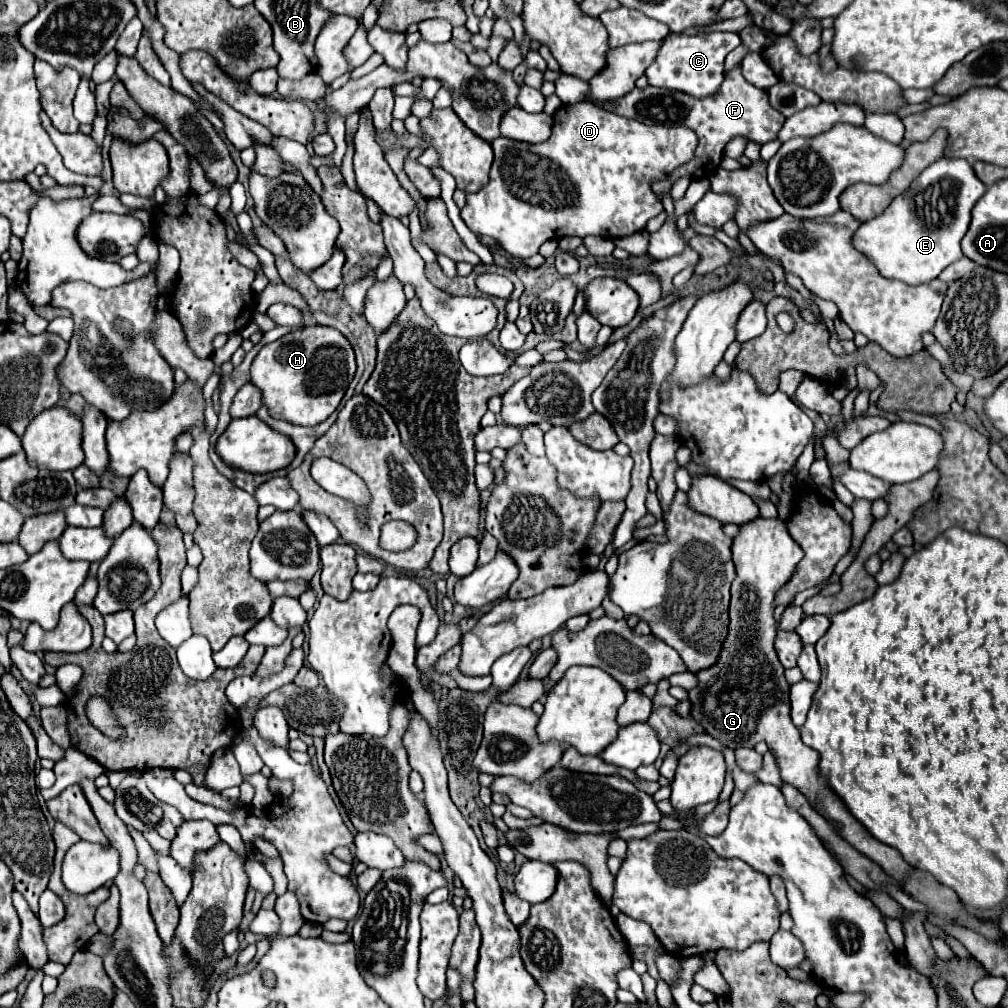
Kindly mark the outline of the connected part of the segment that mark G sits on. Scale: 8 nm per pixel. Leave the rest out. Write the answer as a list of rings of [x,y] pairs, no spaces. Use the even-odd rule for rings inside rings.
[[[755,519],[751,523],[741,525],[741,533],[733,539],[731,545],[733,563],[737,577],[731,583],[731,603],[729,603],[729,635],[723,641],[721,655],[717,663],[695,673],[697,685],[689,691],[691,701],[691,719],[697,721],[707,735],[719,739],[729,749],[739,747],[755,747],[759,741],[765,741],[769,751],[773,753],[783,781],[795,785],[803,795],[807,795],[809,803],[815,805],[819,801],[819,811],[833,821],[843,825],[843,839],[849,841],[857,851],[873,859],[895,879],[905,881],[903,891],[913,895],[917,901],[925,903],[933,913],[953,917],[965,927],[979,931],[985,937],[997,937],[999,929],[991,923],[981,923],[971,919],[955,891],[939,885],[931,875],[911,869],[903,863],[901,855],[889,847],[867,835],[867,831],[853,819],[853,815],[845,809],[845,805],[837,799],[831,789],[827,791],[825,783],[819,777],[819,753],[807,747],[801,741],[799,729],[791,723],[791,703],[789,703],[789,685],[785,683],[783,665],[775,653],[775,635],[779,623],[773,617],[775,611],[775,595],[779,587],[783,587],[793,573],[797,571],[799,561],[803,559],[803,549],[791,539],[785,521],[781,519]]]

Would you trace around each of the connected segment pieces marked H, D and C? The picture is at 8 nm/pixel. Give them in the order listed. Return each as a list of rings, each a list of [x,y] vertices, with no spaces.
[[[311,325],[311,327],[299,327],[287,333],[285,337],[265,345],[251,365],[251,383],[255,383],[261,389],[263,403],[269,407],[269,413],[275,419],[285,419],[295,425],[313,427],[323,423],[339,407],[349,383],[355,377],[355,369],[357,369],[355,353],[347,337],[333,327]]]
[[[591,101],[561,105],[553,119],[553,135],[547,143],[531,145],[507,137],[495,139],[491,143],[495,159],[489,183],[477,193],[469,193],[467,205],[461,209],[461,219],[473,233],[493,237],[513,257],[533,257],[545,241],[561,239],[565,235],[599,235],[605,239],[617,239],[643,231],[647,221],[663,211],[661,201],[651,191],[653,181],[665,179],[675,167],[691,161],[695,157],[695,147],[699,145],[699,137],[689,127],[649,127],[601,109]]]
[[[669,33],[663,39],[663,47],[653,61],[653,65],[645,71],[649,85],[653,87],[663,87],[671,91],[683,91],[695,99],[705,99],[707,95],[715,95],[719,91],[725,71],[723,71],[723,61],[725,57],[741,45],[741,37],[737,33],[699,33],[699,35],[675,35]]]

